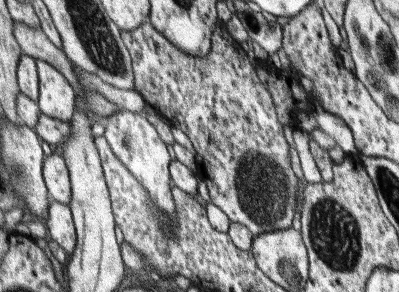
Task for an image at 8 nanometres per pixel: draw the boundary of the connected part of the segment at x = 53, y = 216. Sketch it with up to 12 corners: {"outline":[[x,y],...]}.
{"outline":[[50,202],[46,238],[58,242],[66,256],[76,248],[70,206]]}

